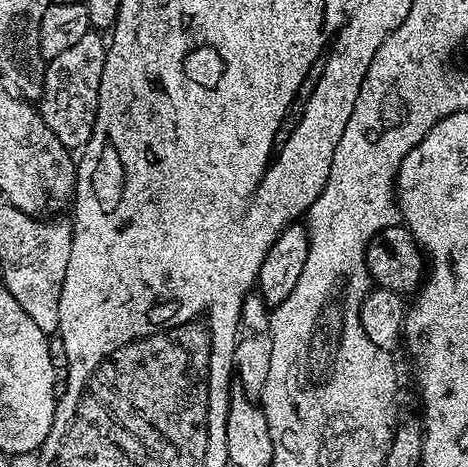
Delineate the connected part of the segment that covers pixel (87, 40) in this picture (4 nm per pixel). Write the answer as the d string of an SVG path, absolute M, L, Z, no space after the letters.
M95 30L87 32L69 50L62 51L46 63L43 92L37 100L37 107L49 130L57 134L57 138L68 150L86 148L93 134L99 105L101 74L107 57L106 41L100 36L102 35Z

